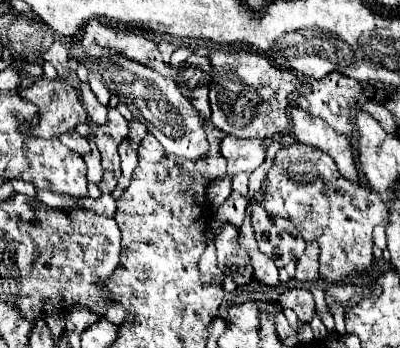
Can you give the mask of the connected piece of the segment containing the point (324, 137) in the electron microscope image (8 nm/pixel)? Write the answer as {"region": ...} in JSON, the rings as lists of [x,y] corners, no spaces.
{"region":[[[295,107],[291,111],[293,115],[293,133],[301,143],[307,143],[315,149],[321,149],[323,153],[331,155],[331,159],[337,163],[341,175],[349,179],[351,183],[359,181],[357,165],[355,165],[355,151],[351,147],[351,141],[345,135],[337,135],[323,119],[311,117],[307,111]]]}

